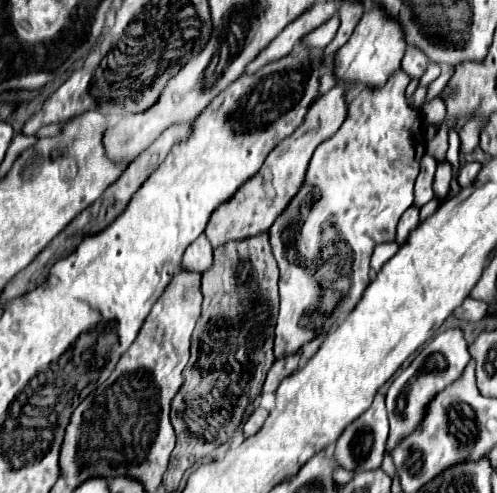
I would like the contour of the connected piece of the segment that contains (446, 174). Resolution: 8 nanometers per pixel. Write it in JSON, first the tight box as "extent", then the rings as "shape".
{"extent":[434,161,450,203],"shape":[[[444,161],[438,165],[436,175],[434,175],[434,193],[440,199],[440,203],[444,199],[448,199],[450,195],[450,165]]]}

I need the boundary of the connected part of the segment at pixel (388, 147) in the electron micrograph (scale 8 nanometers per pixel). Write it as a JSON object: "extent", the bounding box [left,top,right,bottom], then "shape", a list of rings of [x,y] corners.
{"extent":[268,69,426,359],"shape":[[[400,69],[386,81],[386,87],[378,89],[378,93],[370,91],[370,87],[360,89],[350,103],[348,117],[342,127],[334,137],[324,141],[314,151],[304,187],[268,231],[272,253],[280,267],[280,313],[274,329],[276,359],[298,353],[304,343],[316,339],[322,333],[330,333],[340,321],[342,313],[352,311],[368,285],[370,257],[374,247],[378,243],[394,241],[398,219],[414,203],[414,181],[420,172],[426,141],[420,131],[420,111],[410,109],[406,103],[408,83],[410,77]]]}

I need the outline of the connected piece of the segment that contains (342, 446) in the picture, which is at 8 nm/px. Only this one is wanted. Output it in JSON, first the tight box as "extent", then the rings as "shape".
{"extent":[334,393,388,473],"shape":[[[378,393],[374,397],[374,403],[370,405],[370,409],[364,411],[354,423],[350,423],[350,427],[346,427],[346,431],[340,435],[340,439],[336,441],[334,457],[338,459],[338,465],[342,469],[350,469],[354,473],[378,469],[382,465],[382,459],[384,459],[384,443],[386,443],[386,437],[388,437],[386,405],[384,405],[384,395]]]}

